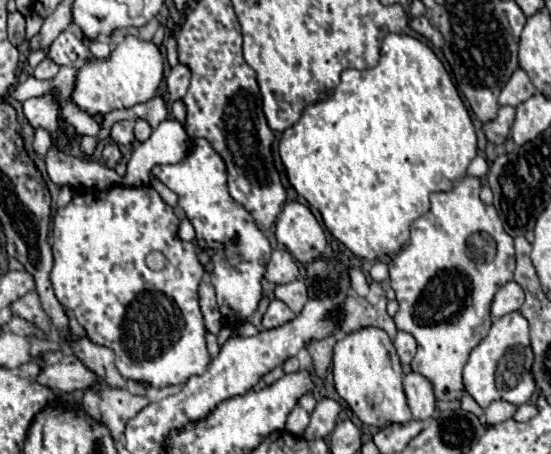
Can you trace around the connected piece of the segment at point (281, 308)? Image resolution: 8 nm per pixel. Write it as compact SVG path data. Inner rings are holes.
M272 300L264 318L262 318L262 326L266 330L270 330L270 328L278 328L278 326L282 326L294 318L296 318L296 314L282 300Z

